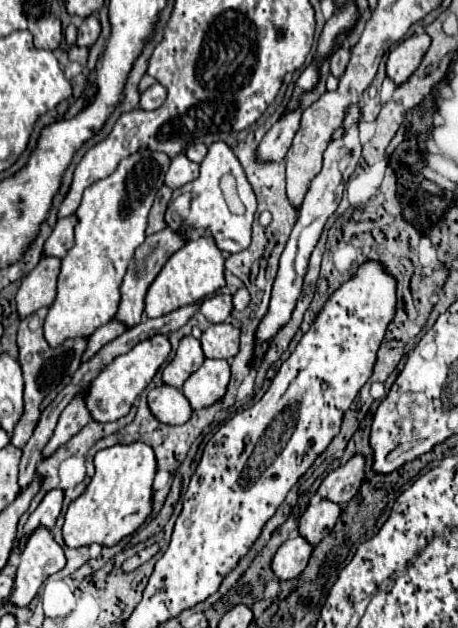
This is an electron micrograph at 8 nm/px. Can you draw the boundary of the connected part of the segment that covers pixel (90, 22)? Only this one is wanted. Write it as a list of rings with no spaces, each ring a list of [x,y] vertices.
[[[89,16],[81,22],[79,26],[79,36],[77,36],[77,46],[85,46],[91,48],[95,44],[95,40],[101,34],[101,24],[97,20],[97,16]]]

